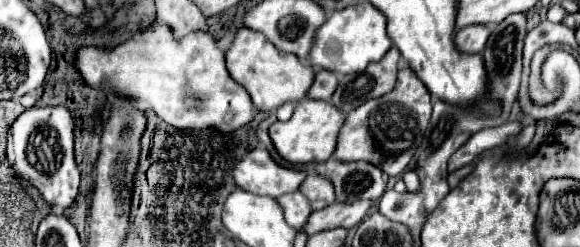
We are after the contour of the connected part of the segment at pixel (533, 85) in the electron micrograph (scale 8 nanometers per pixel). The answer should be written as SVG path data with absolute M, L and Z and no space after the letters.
M544 47L539 49L531 61L530 72L530 100L535 104L547 104L547 90L541 85L540 74L542 71L542 62L544 62Z

